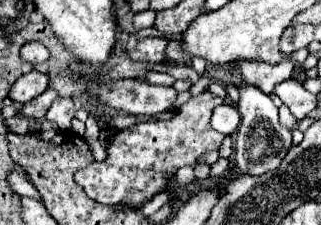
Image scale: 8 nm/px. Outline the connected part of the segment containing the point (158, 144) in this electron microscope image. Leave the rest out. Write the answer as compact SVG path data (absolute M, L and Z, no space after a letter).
M205 91L181 105L173 119L149 119L147 123L137 123L119 131L107 151L107 159L77 171L77 183L91 199L103 205L141 207L143 201L165 191L169 177L179 167L195 163L195 159L207 151L219 149L225 135L211 129L209 117L211 111L221 103L223 99L219 95Z

